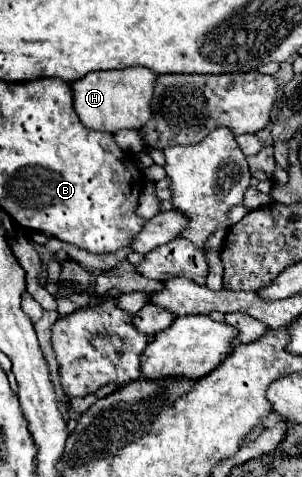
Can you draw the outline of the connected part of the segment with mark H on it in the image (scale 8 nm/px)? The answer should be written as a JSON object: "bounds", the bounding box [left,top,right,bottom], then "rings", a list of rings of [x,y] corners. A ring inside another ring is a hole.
{"bounds":[70,68,156,132],"rings":[[[126,68],[126,70],[108,70],[108,72],[90,72],[82,80],[70,84],[74,90],[74,112],[86,128],[100,132],[118,132],[118,130],[138,130],[150,116],[150,100],[154,92],[156,74],[148,68]]]}

